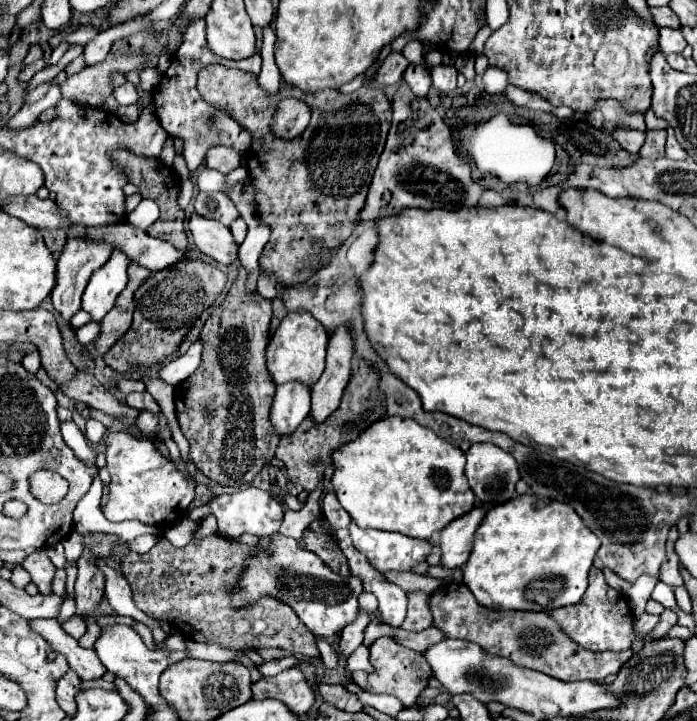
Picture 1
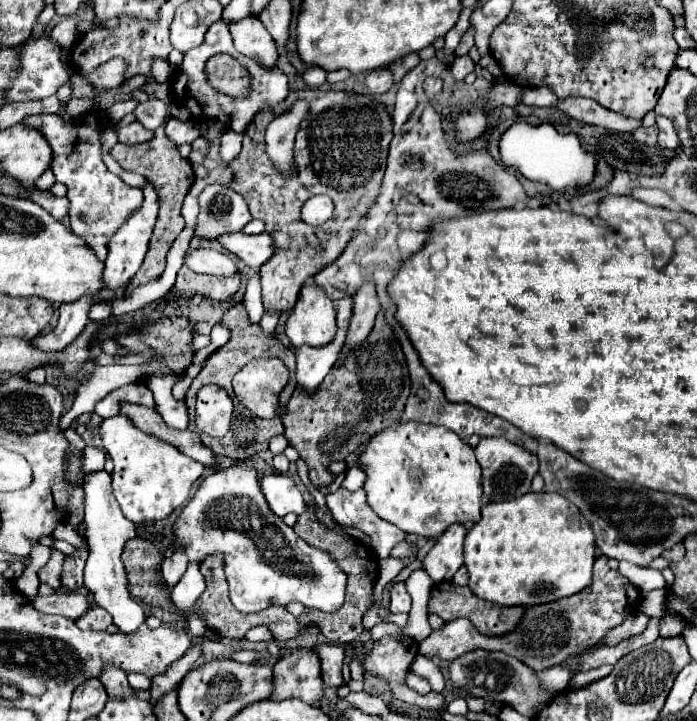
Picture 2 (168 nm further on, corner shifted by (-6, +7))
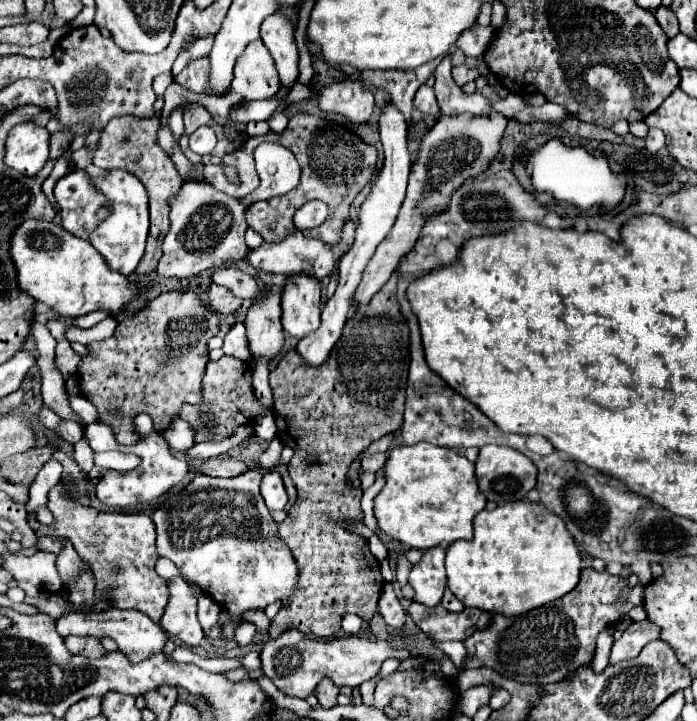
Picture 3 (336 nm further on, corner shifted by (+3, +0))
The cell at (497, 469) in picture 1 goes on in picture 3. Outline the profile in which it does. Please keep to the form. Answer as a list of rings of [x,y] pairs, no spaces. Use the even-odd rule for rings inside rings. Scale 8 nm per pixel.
[[[485,445],[479,451],[479,459],[475,463],[475,473],[479,479],[481,491],[487,495],[489,501],[497,501],[499,505],[509,501],[525,501],[527,493],[537,483],[537,467],[529,457],[519,453],[511,447],[499,447],[499,445]]]

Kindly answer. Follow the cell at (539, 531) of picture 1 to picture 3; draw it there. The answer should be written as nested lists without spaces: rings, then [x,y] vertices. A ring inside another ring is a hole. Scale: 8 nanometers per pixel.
[[[523,501],[505,503],[501,507],[495,507],[493,511],[481,511],[475,517],[473,525],[473,541],[457,541],[447,549],[447,587],[465,607],[477,607],[493,615],[501,613],[505,617],[513,617],[567,595],[579,583],[579,549],[571,533],[565,529],[563,519],[559,519],[547,507]]]

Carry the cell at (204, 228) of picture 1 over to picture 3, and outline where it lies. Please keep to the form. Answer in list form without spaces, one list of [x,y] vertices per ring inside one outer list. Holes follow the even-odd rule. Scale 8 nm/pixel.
[[[351,217],[345,221],[341,239],[337,243],[337,247],[329,247],[329,243],[321,243],[321,239],[309,239],[303,237],[301,231],[285,237],[281,243],[263,243],[257,249],[251,249],[249,255],[245,257],[255,269],[263,269],[267,273],[283,273],[283,275],[291,275],[291,273],[311,273],[313,277],[331,277],[335,273],[335,267],[339,265],[339,259],[349,251],[349,247],[353,247],[353,239],[355,239],[355,231],[357,231],[357,221],[353,221]]]

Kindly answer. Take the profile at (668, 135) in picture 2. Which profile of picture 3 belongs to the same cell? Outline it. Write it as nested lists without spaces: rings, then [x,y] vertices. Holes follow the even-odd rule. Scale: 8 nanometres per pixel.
[[[649,129],[649,135],[645,139],[645,149],[649,153],[657,153],[665,145],[665,135],[661,129]]]

